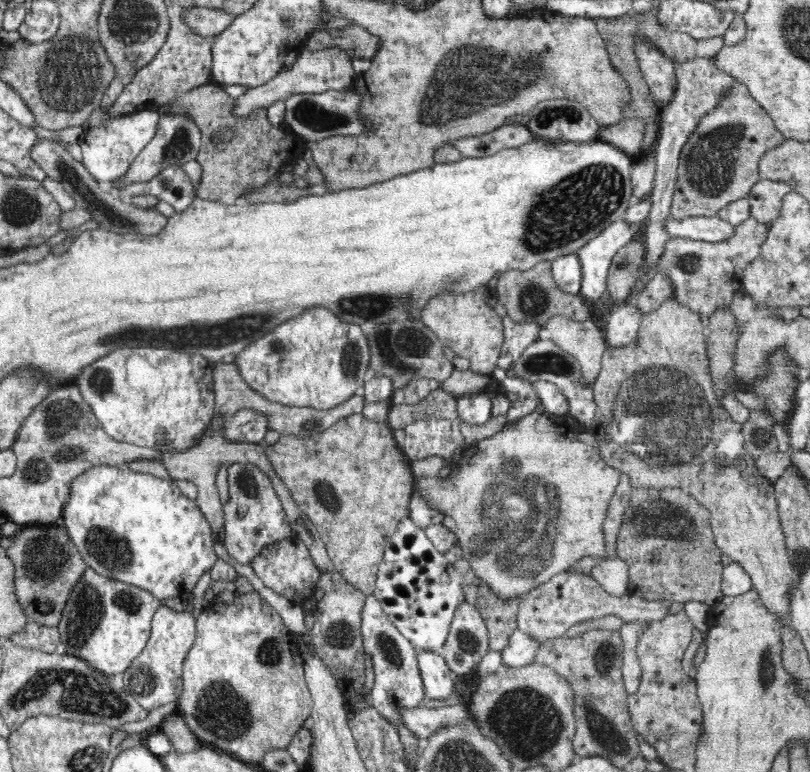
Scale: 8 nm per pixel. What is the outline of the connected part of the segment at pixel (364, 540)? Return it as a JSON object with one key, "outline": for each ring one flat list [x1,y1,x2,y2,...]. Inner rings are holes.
{"outline":[[361,413,352,414,348,418,340,418,324,432,301,436,280,434,277,443,261,450,261,453,266,454,297,506,316,526,335,570,365,595,373,594,376,572,388,538,394,534,397,525,409,517,409,504,414,495,410,463,403,461,404,456,398,450,393,431,386,421,375,422]]}

